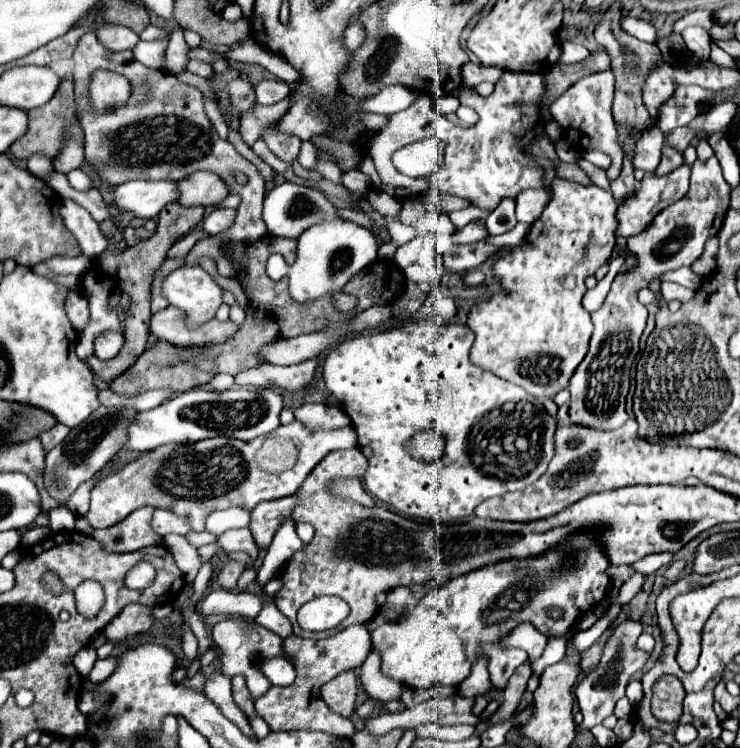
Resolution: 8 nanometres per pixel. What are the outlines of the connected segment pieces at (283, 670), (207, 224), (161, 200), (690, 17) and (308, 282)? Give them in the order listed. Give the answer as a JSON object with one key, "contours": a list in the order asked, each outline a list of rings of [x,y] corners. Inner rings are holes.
{"contours":[[[[267,659],[261,663],[261,671],[273,685],[291,685],[295,681],[295,667],[287,659]]],[[[215,207],[211,209],[205,217],[203,217],[203,229],[207,235],[219,235],[223,231],[227,231],[233,221],[235,221],[235,209],[223,209],[223,207]]],[[[137,179],[115,187],[115,205],[141,219],[153,219],[159,211],[179,197],[177,181]]],[[[693,11],[693,13],[687,13],[683,19],[679,19],[673,29],[675,29],[677,33],[681,33],[681,31],[687,29],[689,25],[699,25],[699,27],[707,29],[707,32],[710,33],[713,23],[715,23],[715,19],[713,19],[713,15],[711,15],[709,11]]],[[[333,219],[333,221],[323,221],[299,237],[297,245],[297,261],[289,267],[287,277],[289,277],[289,291],[291,297],[297,303],[305,303],[311,299],[319,299],[327,293],[337,293],[343,289],[343,285],[363,267],[371,265],[377,259],[377,237],[351,221],[345,219]]]]}

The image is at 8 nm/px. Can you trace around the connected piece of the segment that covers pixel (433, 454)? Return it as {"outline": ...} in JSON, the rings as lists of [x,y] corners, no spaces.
{"outline":[[[427,429],[427,431],[421,431],[417,435],[413,435],[407,443],[407,451],[413,459],[419,459],[419,461],[435,461],[443,455],[443,449],[445,449],[445,437],[441,431],[435,431],[435,429]]]}

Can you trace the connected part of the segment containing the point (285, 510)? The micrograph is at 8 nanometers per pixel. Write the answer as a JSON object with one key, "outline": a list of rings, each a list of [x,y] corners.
{"outline":[[[291,495],[291,497],[281,497],[281,499],[275,499],[275,501],[265,501],[265,503],[259,503],[253,511],[251,511],[251,523],[249,523],[249,529],[255,537],[255,543],[263,549],[263,547],[269,547],[275,531],[279,529],[279,525],[285,521],[285,519],[291,519],[291,513],[297,505],[297,497]]]}

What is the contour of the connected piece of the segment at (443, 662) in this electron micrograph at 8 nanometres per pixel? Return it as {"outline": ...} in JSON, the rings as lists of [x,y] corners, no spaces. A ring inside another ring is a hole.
{"outline":[[[577,531],[567,539],[563,539],[557,547],[551,547],[549,551],[545,551],[543,555],[537,555],[531,559],[503,559],[487,567],[473,569],[461,577],[455,577],[445,585],[431,589],[399,621],[387,621],[371,631],[373,645],[381,651],[383,675],[397,679],[399,683],[411,689],[429,689],[435,685],[459,685],[471,673],[471,667],[477,661],[477,655],[485,651],[491,659],[489,663],[491,683],[499,687],[499,691],[503,691],[509,677],[515,673],[515,669],[527,661],[527,651],[493,645],[493,641],[499,641],[505,633],[509,633],[519,623],[533,623],[537,631],[547,637],[563,635],[581,613],[585,613],[587,609],[595,607],[605,599],[611,583],[609,575],[605,573],[609,567],[611,567],[611,561],[607,557],[607,551],[599,543],[599,535],[595,535],[595,531]],[[551,605],[563,607],[565,617],[559,621],[549,619],[545,615],[545,607],[551,607]]]}

